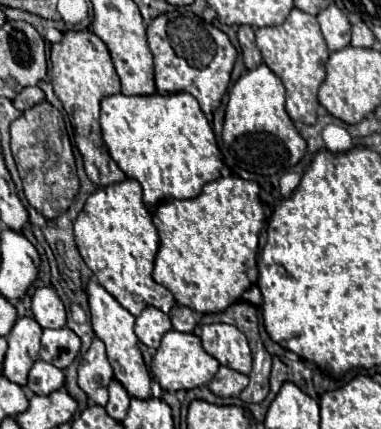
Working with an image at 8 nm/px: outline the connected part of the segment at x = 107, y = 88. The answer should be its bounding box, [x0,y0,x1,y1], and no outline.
[50,30,126,186]

